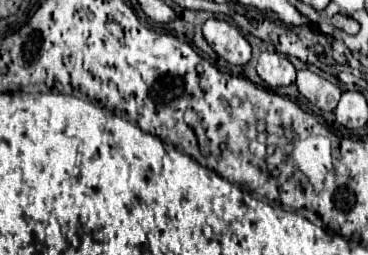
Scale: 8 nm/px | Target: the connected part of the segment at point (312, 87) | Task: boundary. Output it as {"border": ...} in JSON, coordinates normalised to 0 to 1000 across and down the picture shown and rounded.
{"border":[[[813,275],[807,282],[807,314],[802,314],[813,361],[851,400],[856,416],[867,416],[883,439],[905,439],[921,384],[927,384],[927,353],[921,337],[899,329],[894,314],[872,306],[867,290],[845,282],[845,275]]]}

